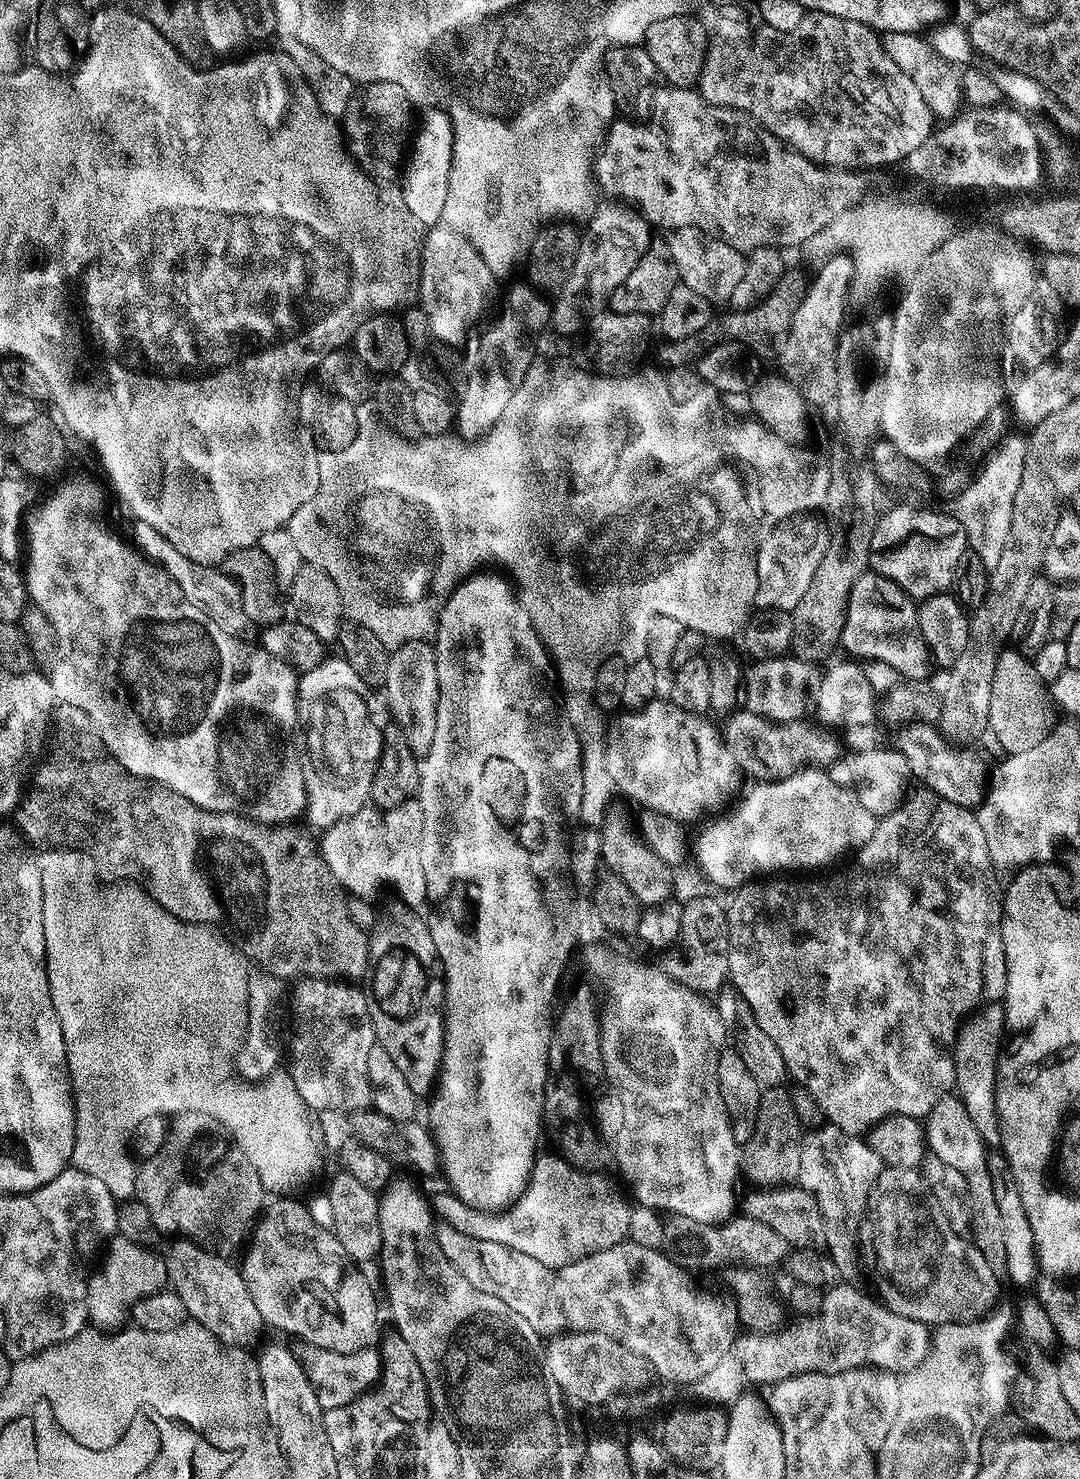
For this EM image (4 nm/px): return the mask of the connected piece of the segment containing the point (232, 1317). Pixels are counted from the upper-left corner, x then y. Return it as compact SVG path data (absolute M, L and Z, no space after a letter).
M183 1238L175 1241L169 1252L166 1252L166 1263L168 1266L168 1284L171 1291L182 1298L182 1306L186 1306L189 1317L195 1323L201 1324L209 1334L222 1344L233 1348L251 1349L251 1344L256 1344L260 1340L260 1331L265 1331L266 1325L262 1317L258 1314L256 1297L253 1289L246 1286L244 1273L239 1267L236 1268L231 1263L231 1259L223 1256L215 1256L213 1252L207 1252L204 1248L199 1248L191 1240Z

